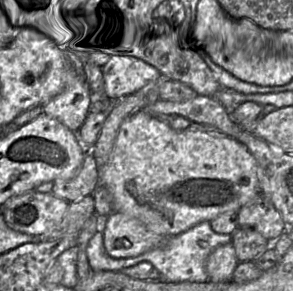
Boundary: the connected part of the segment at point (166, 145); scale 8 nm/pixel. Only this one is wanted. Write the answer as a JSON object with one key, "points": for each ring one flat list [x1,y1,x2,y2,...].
{"points":[[144,108,120,124,109,160,99,169,99,184,109,191,114,211,140,220,148,230,166,238,219,214,238,211,260,193,255,159,241,142,216,130,173,128]]}

